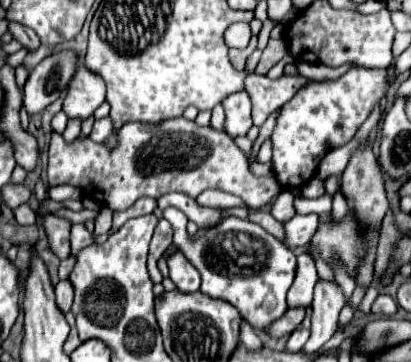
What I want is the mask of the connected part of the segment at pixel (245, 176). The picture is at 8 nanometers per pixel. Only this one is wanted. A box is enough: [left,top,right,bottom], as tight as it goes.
[47,116,281,212]

